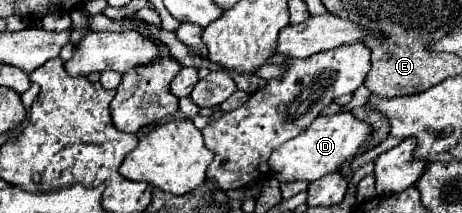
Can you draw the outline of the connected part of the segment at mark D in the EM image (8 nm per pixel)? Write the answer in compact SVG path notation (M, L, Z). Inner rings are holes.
M350 112L334 114L334 116L318 116L302 134L284 142L274 154L270 156L270 172L280 182L292 180L306 180L314 182L330 172L340 170L342 162L354 156L360 146L370 138L370 126L366 122L356 120Z

